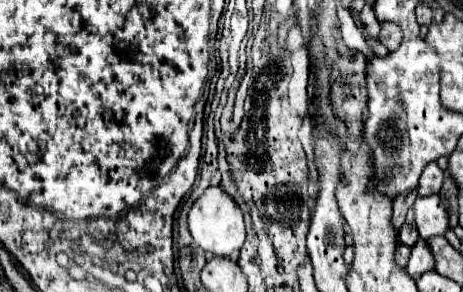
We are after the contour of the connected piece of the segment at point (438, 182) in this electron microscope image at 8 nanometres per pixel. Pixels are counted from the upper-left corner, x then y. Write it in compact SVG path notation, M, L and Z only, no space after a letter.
M430 162L420 176L420 188L418 194L438 194L442 188L442 180L444 180L444 172L438 168L436 162Z

